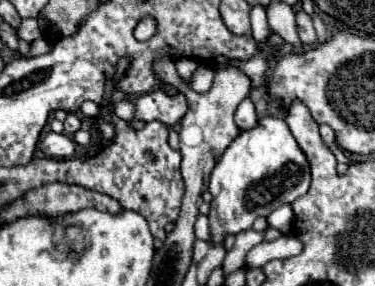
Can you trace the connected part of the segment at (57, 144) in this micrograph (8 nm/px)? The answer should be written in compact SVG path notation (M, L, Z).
M48 132L40 140L40 150L48 158L72 158L74 156L74 142L66 134L56 134Z

